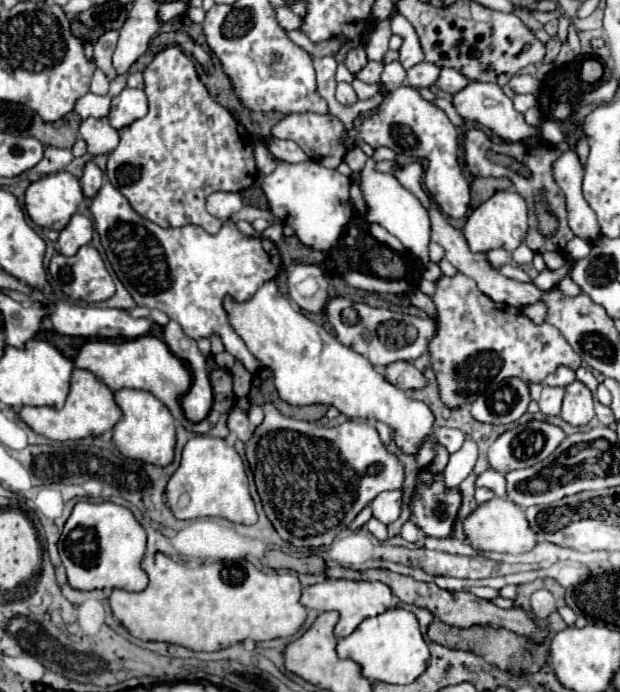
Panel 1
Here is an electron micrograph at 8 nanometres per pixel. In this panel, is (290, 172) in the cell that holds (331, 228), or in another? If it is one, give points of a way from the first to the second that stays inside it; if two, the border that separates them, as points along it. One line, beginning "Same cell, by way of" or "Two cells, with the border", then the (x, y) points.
Same cell, by way of (315, 201)

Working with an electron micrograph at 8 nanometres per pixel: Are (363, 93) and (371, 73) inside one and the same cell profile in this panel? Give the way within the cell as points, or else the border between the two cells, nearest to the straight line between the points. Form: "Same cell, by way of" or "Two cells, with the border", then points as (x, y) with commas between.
Two cells, with the border (354, 78), (360, 79), (361, 81), (363, 81), (363, 83), (379, 84)

